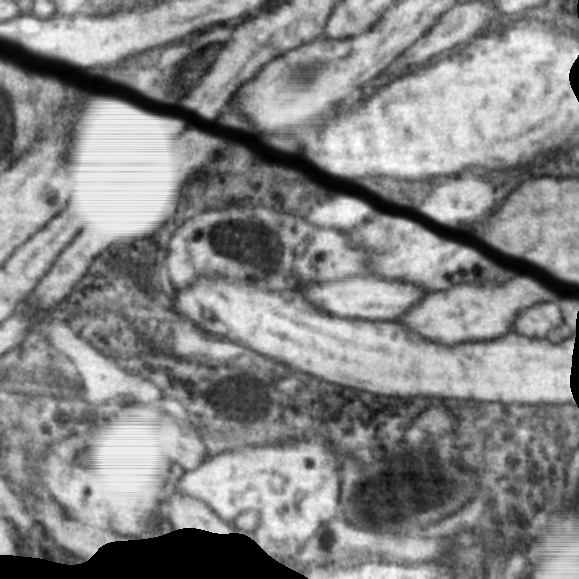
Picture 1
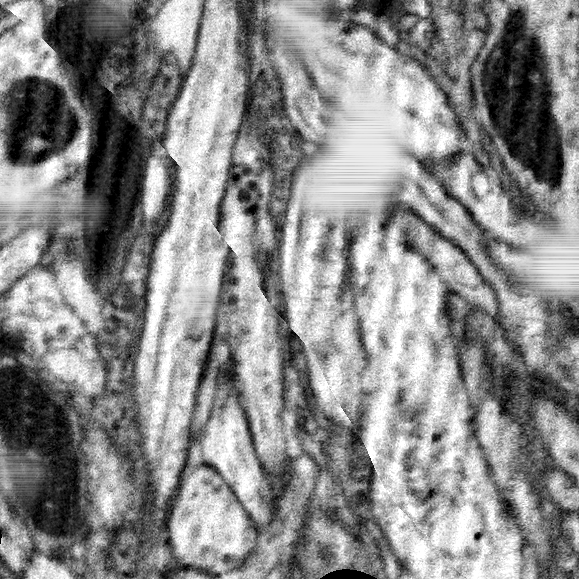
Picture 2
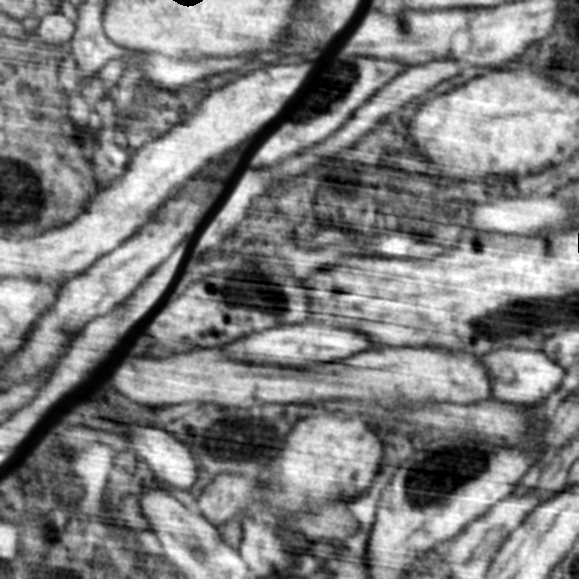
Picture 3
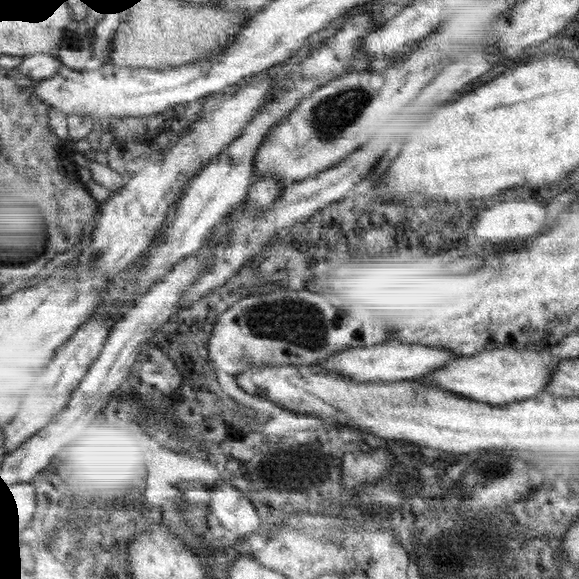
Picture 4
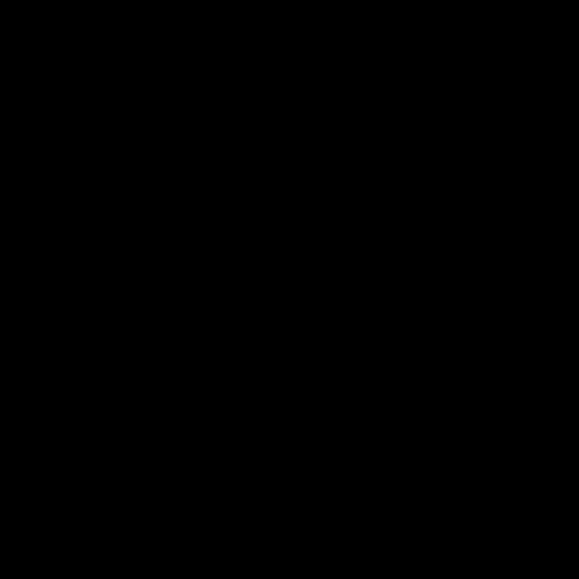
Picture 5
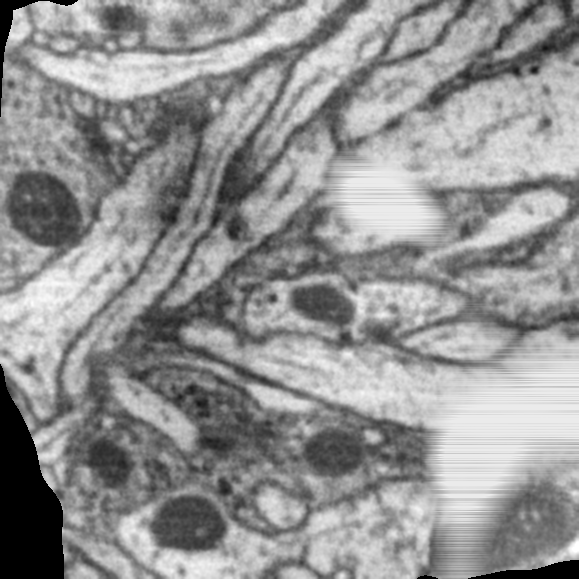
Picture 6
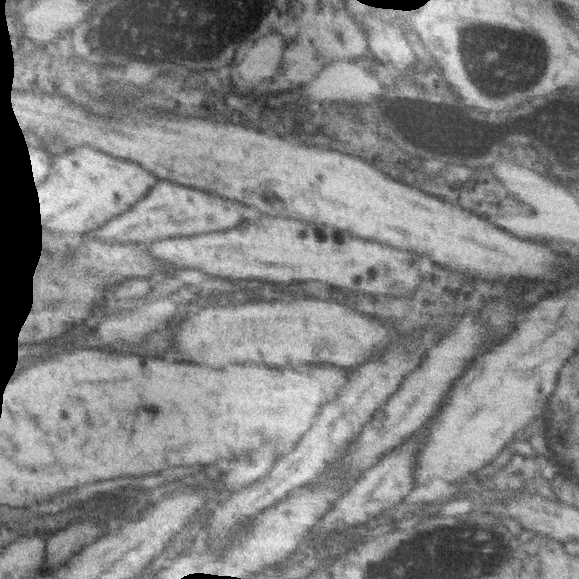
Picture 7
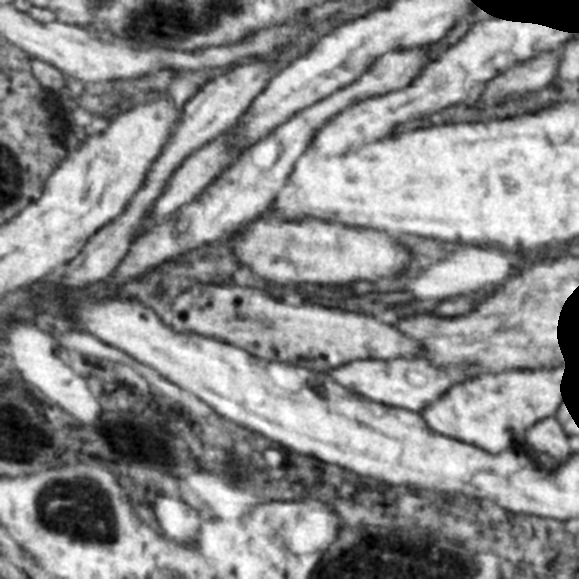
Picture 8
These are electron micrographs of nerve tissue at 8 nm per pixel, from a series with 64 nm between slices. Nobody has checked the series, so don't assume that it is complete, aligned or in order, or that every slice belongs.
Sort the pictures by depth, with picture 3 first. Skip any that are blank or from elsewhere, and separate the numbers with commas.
3, 4, 1, 6, 8, 7, 2

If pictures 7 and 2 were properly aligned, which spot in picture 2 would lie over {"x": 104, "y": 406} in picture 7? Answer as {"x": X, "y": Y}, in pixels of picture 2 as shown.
{"x": 413, "y": 461}

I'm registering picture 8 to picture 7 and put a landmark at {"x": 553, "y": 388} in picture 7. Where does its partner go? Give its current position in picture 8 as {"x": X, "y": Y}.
{"x": 51, "y": 177}

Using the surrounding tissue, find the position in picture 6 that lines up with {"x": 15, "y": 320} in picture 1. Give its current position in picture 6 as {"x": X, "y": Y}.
{"x": 99, "y": 390}

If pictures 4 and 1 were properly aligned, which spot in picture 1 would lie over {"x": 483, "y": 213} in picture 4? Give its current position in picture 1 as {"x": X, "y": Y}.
{"x": 436, "y": 189}

